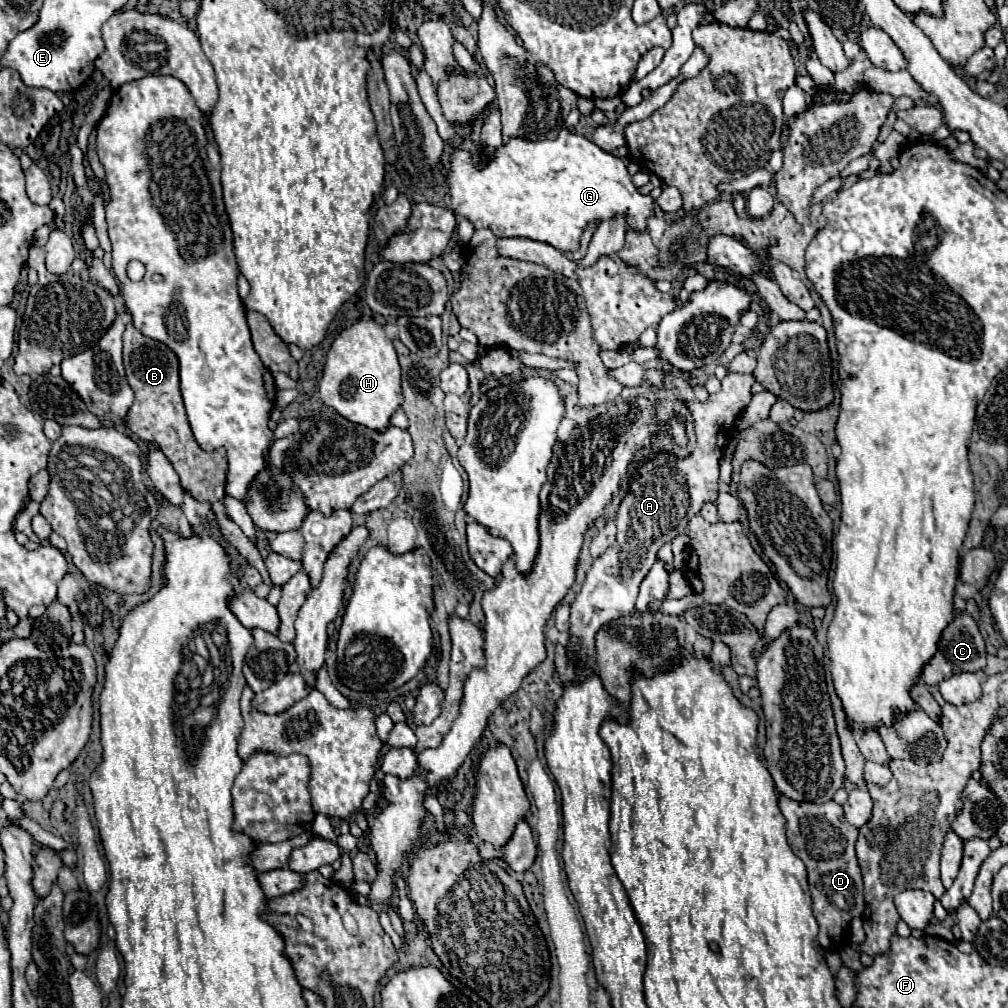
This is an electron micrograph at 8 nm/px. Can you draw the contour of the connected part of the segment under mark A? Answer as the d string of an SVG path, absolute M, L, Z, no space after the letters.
M729 372L723 378L723 388L717 394L711 394L709 400L705 404L701 402L687 402L687 408L691 410L691 416L695 420L695 432L697 432L697 446L693 450L693 454L685 460L677 460L671 454L659 454L653 460L645 462L639 468L639 478L631 482L629 486L629 494L625 496L625 500L619 506L617 512L617 540L615 544L597 560L593 560L591 572L587 574L573 606L571 606L571 618L569 618L569 646L567 646L567 658L573 662L575 656L581 656L585 662L589 662L589 658L593 658L593 638L597 634L597 630L605 624L611 622L615 618L627 616L633 608L635 608L635 600L637 600L637 592L639 592L639 584L641 580L647 576L647 572L651 570L651 566L657 560L657 550L665 544L671 542L677 534L681 534L689 520L699 514L701 506L707 502L715 502L717 500L717 484L719 484L719 458L723 454L723 448L727 446L727 440L731 436L731 432L735 430L735 420L737 414L741 414L741 410L745 410L745 406L751 400L751 386L755 384L753 374L733 374Z

